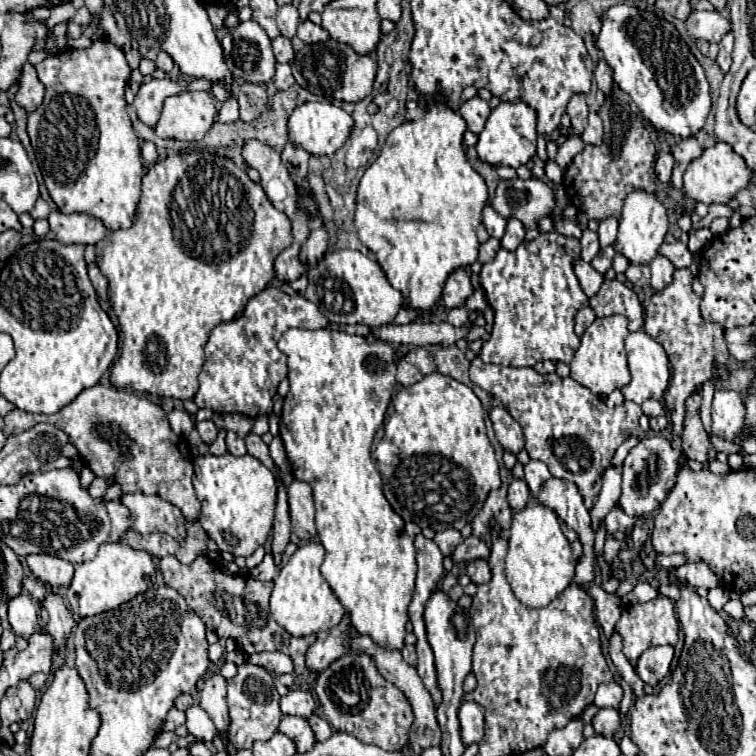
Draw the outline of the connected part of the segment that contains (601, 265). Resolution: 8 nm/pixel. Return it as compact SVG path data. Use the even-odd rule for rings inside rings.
M612 246L602 248L602 250L598 252L598 256L594 256L592 266L594 266L600 274L604 274L608 268L612 268L612 258L614 258L614 254L616 254L616 250L614 250Z

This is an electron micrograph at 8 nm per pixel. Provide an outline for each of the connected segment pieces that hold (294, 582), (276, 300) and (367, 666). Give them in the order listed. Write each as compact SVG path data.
M308 542L290 556L288 564L282 566L280 574L274 578L270 614L286 632L290 632L296 638L318 634L322 630L338 626L346 612L338 602L338 598L334 596L330 584L320 574L322 560L324 560L324 546L320 542Z
M268 286L256 294L244 312L232 322L222 322L210 332L206 344L206 364L200 372L200 388L194 396L198 408L210 408L218 414L244 414L250 418L272 412L272 396L280 380L286 378L286 354L280 352L278 340L288 328L326 328L328 320L316 304L304 296L290 296L280 288Z
M344 654L318 674L314 692L326 720L338 732L352 734L364 744L374 744L382 750L402 750L408 744L408 732L414 722L412 708L406 696L378 674L370 656Z

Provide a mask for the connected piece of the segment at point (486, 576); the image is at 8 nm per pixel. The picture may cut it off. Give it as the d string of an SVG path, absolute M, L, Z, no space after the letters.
M474 560L468 564L468 576L474 584L484 584L490 580L490 568L486 560Z

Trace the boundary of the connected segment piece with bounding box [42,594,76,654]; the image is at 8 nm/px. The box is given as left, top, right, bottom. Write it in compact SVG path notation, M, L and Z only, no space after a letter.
M48 594L46 600L42 602L42 606L48 610L50 620L46 624L46 634L52 638L52 646L54 652L60 654L66 648L66 640L72 632L72 626L76 624L72 614L68 612L64 600L58 594Z

